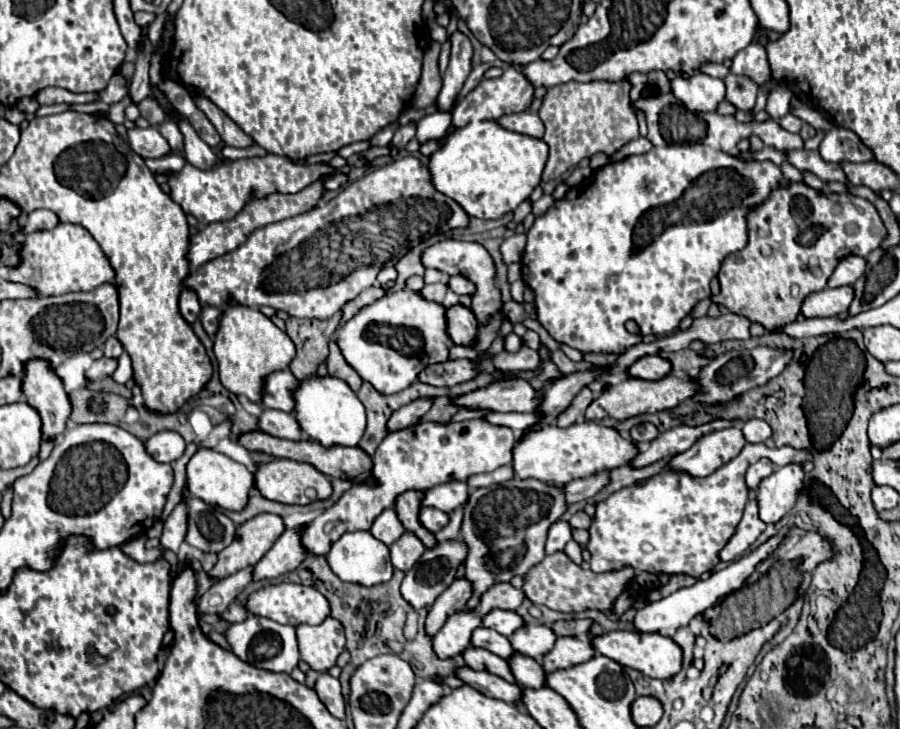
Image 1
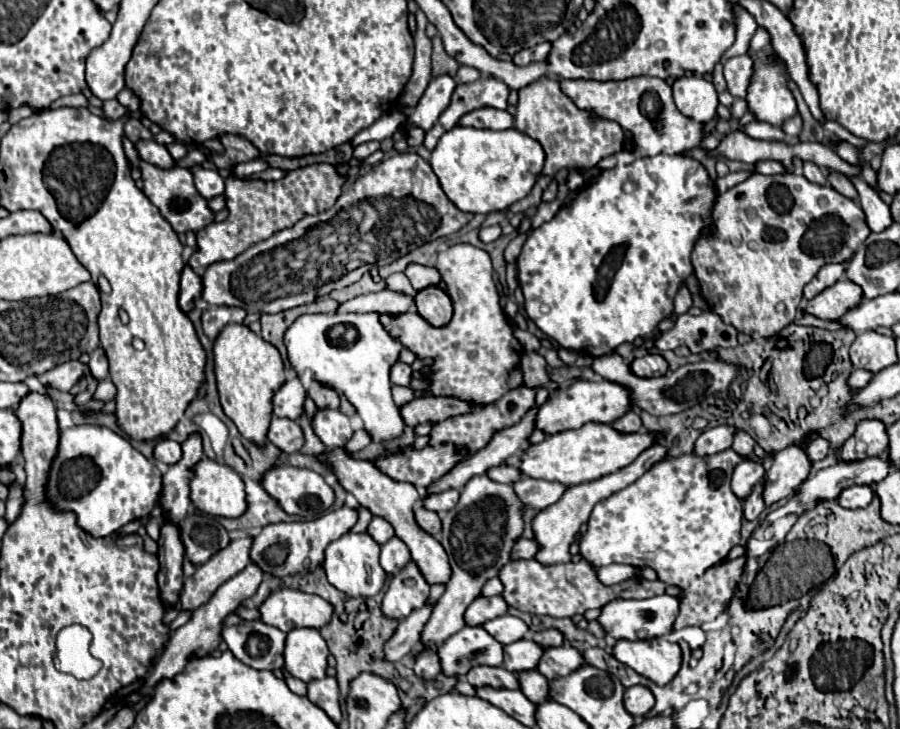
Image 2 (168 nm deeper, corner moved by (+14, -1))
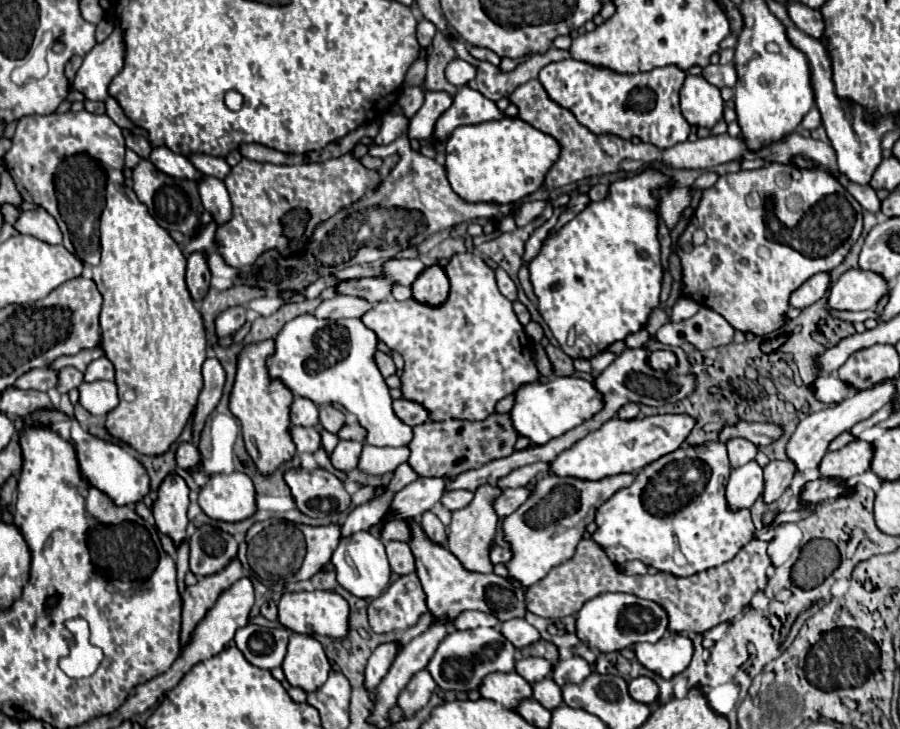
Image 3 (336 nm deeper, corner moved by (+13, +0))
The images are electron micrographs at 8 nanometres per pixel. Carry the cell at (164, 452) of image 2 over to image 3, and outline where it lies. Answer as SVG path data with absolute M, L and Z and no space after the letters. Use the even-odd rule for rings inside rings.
M182 442L182 444L178 446L178 450L176 450L176 464L178 464L180 468L188 470L188 468L192 468L192 466L198 464L198 462L200 462L200 452L198 452L198 448L196 448L192 442Z

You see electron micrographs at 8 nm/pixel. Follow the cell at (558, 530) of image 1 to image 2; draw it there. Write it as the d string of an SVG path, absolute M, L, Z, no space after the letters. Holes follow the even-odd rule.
M519 539L513 545L511 561L517 561L517 559L533 559L535 553L537 553L537 549L539 549L539 545L533 539Z

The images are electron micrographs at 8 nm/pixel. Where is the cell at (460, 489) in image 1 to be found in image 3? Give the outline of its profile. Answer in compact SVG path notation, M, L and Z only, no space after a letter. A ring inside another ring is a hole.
M448 490L448 492L444 492L440 502L448 510L458 510L458 508L464 508L466 504L470 504L470 496L474 496L470 490Z

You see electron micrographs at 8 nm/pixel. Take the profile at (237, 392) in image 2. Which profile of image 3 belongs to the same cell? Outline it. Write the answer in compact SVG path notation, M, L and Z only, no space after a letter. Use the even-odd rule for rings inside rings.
M274 340L246 344L238 354L236 380L230 392L230 412L240 420L246 450L262 474L274 472L282 462L288 462L296 454L294 442L290 440L288 434L290 402L294 396L284 386L282 380L270 376L266 360L272 354L274 354Z

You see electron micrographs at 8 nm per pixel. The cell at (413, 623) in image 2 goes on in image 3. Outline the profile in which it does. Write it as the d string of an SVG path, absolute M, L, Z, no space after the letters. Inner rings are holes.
M388 642L388 644L380 644L372 656L368 658L368 664L366 664L366 686L368 688L376 688L380 684L380 680L386 676L388 668L392 666L394 658L398 656L398 648L400 648L400 642Z

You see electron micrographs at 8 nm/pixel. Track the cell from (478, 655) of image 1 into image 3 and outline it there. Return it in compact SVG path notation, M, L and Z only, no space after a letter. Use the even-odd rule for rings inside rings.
M492 672L480 684L480 696L502 704L504 708L516 708L522 698L532 696L532 686L518 672Z

